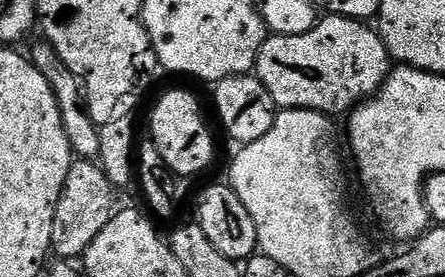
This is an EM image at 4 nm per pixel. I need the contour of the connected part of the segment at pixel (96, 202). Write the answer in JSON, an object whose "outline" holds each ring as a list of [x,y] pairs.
{"outline":[[[93,160],[73,161],[51,224],[51,250],[58,259],[77,260],[85,255],[87,248],[91,248],[95,236],[99,236],[113,219],[113,194],[115,187],[100,164]]]}

